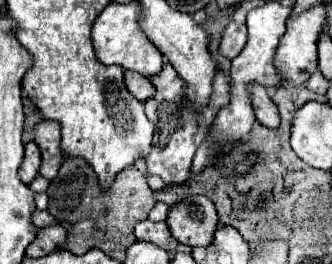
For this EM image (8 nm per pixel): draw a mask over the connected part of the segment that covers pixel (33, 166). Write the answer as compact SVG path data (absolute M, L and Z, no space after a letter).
M29 141L25 145L25 159L23 165L19 169L19 177L23 183L31 183L35 179L35 175L39 173L39 165L41 165L41 151L37 147L37 143Z

